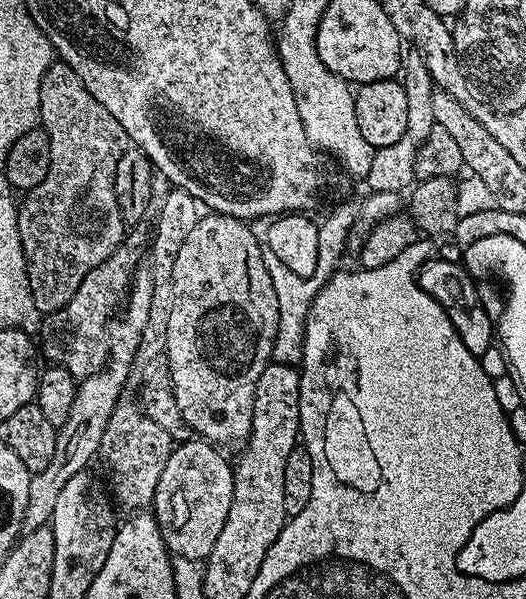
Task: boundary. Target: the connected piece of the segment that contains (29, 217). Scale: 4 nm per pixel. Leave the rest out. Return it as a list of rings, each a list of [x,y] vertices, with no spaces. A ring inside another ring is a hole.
[[[53,60],[52,66],[42,75],[42,87],[40,88],[40,115],[39,120],[42,122],[42,128],[50,139],[50,147],[52,148],[52,162],[50,163],[50,171],[46,175],[46,179],[42,179],[42,183],[38,183],[38,187],[27,190],[28,197],[19,206],[16,218],[18,219],[18,231],[22,239],[22,251],[24,252],[24,262],[28,268],[28,282],[30,283],[30,291],[34,295],[34,307],[38,307],[38,311],[42,315],[47,315],[58,311],[58,307],[62,307],[66,303],[70,303],[72,291],[74,288],[74,277],[72,281],[72,245],[76,245],[76,265],[80,271],[89,273],[94,271],[94,267],[98,267],[98,263],[102,263],[106,259],[110,259],[110,255],[114,255],[114,251],[119,247],[126,236],[126,223],[120,218],[120,208],[116,202],[114,195],[114,179],[118,171],[118,159],[124,154],[124,150],[129,148],[130,142],[126,131],[122,127],[122,123],[118,123],[118,119],[114,119],[114,115],[110,115],[110,111],[106,111],[106,107],[102,107],[102,103],[98,103],[98,99],[94,99],[94,95],[90,95],[90,91],[86,91],[86,87],[82,83],[82,79],[78,79],[75,71],[65,63],[65,61]]]

